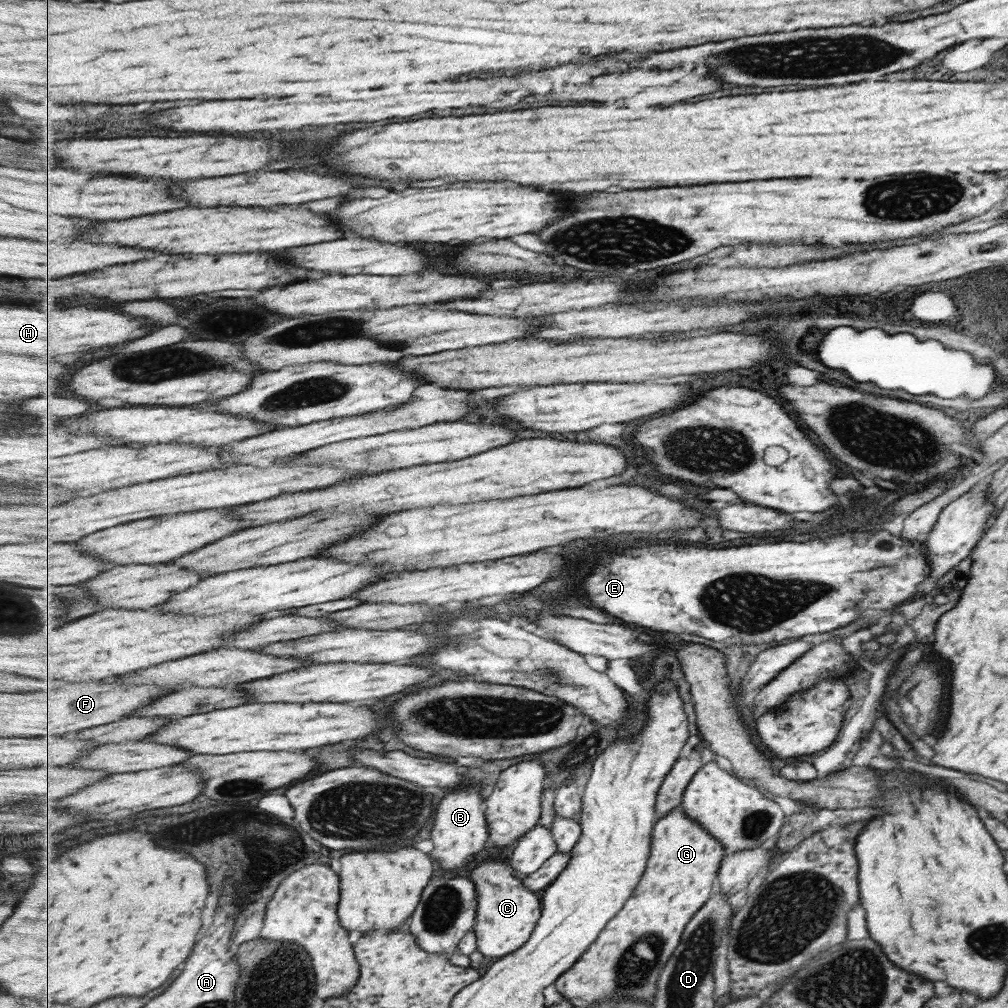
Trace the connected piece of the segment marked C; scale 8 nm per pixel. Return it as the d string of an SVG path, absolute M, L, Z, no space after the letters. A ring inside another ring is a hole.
M487 859L469 872L469 878L477 885L477 918L475 934L478 951L485 957L503 959L513 955L528 943L542 916L541 898L524 886L524 880L514 876L515 868L510 861Z

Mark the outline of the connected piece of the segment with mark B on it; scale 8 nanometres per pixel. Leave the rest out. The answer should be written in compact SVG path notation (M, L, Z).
M477 786L457 790L455 794L452 792L445 796L445 800L440 800L431 831L431 840L435 846L430 855L446 872L459 874L459 870L467 868L475 860L475 856L487 846L487 840L492 838L488 818L485 818L485 810L481 806L483 798Z

